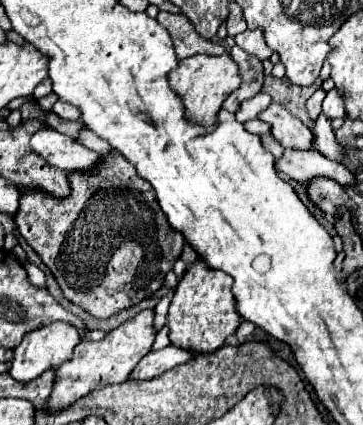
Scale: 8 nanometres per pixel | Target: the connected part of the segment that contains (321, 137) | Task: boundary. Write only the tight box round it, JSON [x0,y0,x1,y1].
[314,113,342,161]

